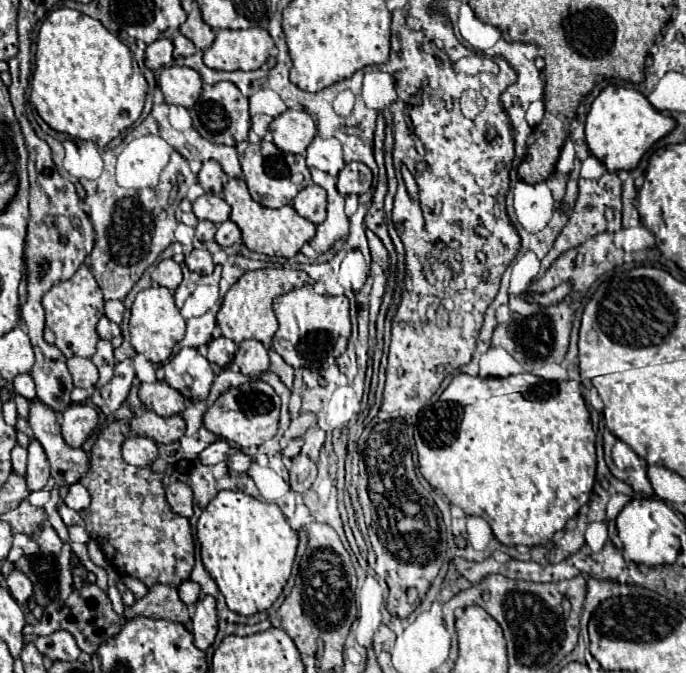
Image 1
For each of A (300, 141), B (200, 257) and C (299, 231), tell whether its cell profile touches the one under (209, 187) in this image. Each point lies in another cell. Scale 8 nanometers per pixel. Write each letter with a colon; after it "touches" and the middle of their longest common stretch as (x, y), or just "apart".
A: apart
B: apart
C: touches (222, 187)

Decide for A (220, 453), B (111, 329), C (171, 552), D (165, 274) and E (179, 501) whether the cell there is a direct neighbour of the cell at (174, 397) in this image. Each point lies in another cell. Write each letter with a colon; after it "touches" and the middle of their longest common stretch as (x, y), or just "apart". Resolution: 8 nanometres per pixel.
A: apart
B: apart
C: touches (160, 415)
D: apart
E: apart

